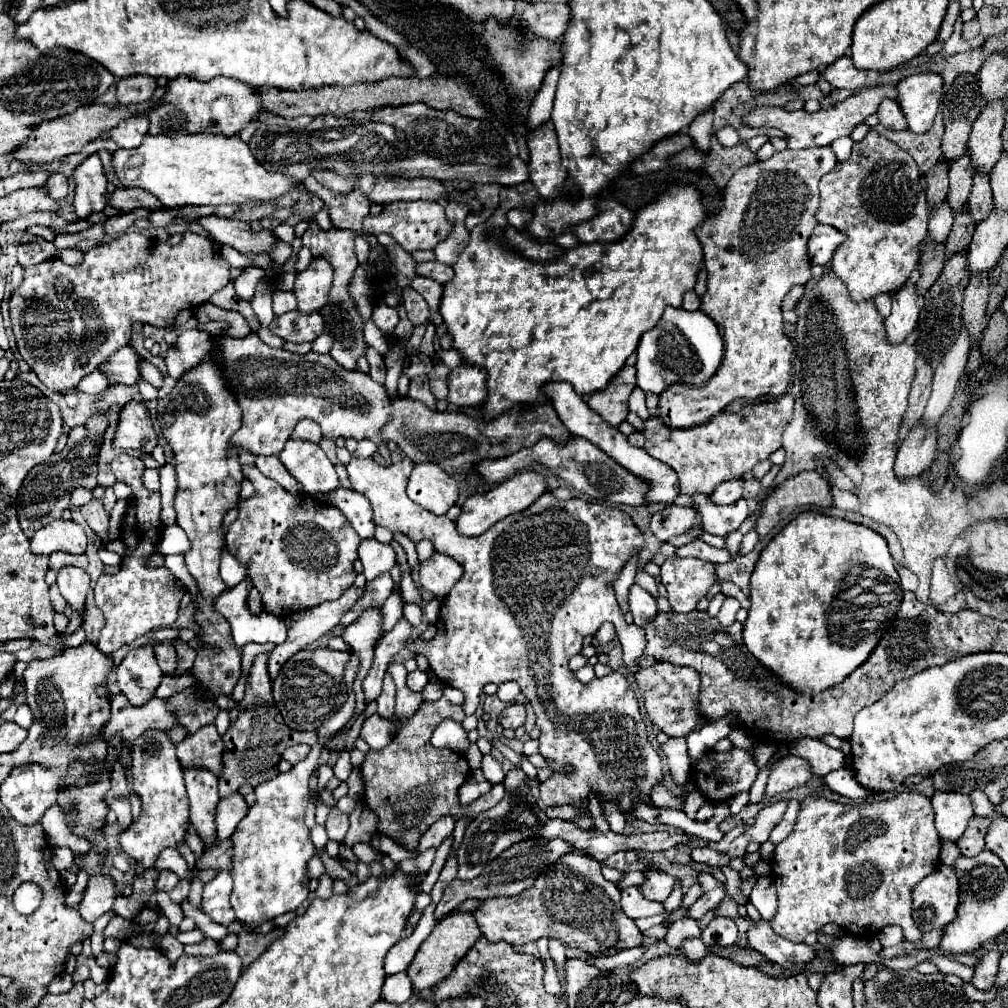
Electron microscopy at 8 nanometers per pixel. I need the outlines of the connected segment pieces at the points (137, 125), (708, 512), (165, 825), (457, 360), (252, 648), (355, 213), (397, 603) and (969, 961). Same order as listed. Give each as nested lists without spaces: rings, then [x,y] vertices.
[[[135,114],[135,116],[129,116],[127,120],[121,120],[115,128],[111,128],[109,136],[119,146],[133,148],[141,144],[141,138],[145,136],[147,128],[149,128],[149,118],[145,114]]]
[[[695,494],[695,508],[703,516],[703,530],[723,538],[729,532],[735,532],[751,514],[745,500],[737,500],[735,504],[729,506],[715,506],[709,502],[709,496],[705,494]]]
[[[148,730],[143,736],[139,736],[133,742],[133,788],[141,796],[141,818],[131,824],[129,830],[117,834],[121,848],[135,860],[139,860],[145,868],[153,868],[157,856],[165,848],[175,848],[175,844],[183,842],[185,836],[185,824],[189,822],[189,802],[187,802],[187,792],[183,786],[183,774],[181,774],[181,764],[175,754],[175,744],[171,742],[169,734],[165,730]]]
[[[436,334],[433,338],[433,343],[436,353],[439,354],[439,357],[441,358],[442,362],[446,364],[449,368],[453,369],[462,363],[463,361],[462,356],[457,350],[454,349],[454,351],[446,351],[446,352],[441,350],[439,346],[439,338],[437,337]]]
[[[257,642],[245,644],[245,648],[243,648],[243,662],[241,662],[241,670],[243,670],[243,674],[241,674],[241,684],[245,682],[245,678],[247,678],[247,674],[249,674],[249,668],[251,668],[251,664],[253,664],[253,658],[255,658],[257,654],[261,654],[261,652],[271,652],[273,648],[275,648],[275,644],[265,644],[265,646],[261,646],[261,644],[257,644]]]
[[[313,176],[309,180],[305,180],[305,184],[311,192],[315,192],[319,198],[323,198],[335,228],[347,228],[347,230],[361,232],[361,228],[363,228],[361,222],[369,214],[371,204],[359,190],[353,190],[353,192],[341,196],[341,194],[335,194],[331,190],[327,190],[325,186],[321,186]]]
[[[393,588],[393,590],[391,590],[391,594],[389,594],[389,598],[387,598],[387,600],[385,600],[385,604],[383,604],[383,610],[385,610],[385,624],[383,624],[383,632],[389,632],[389,630],[395,626],[397,618],[401,618],[401,616],[403,616],[403,608],[401,608],[401,604],[403,604],[401,592],[399,592],[397,588]]]
[[[981,948],[981,950],[979,950],[979,952],[976,952],[975,954],[964,954],[964,955],[954,955],[954,954],[950,954],[949,957],[952,958],[954,960],[957,960],[957,962],[961,962],[961,964],[965,964],[965,966],[971,966],[971,967],[975,967],[976,964],[978,963],[978,961],[982,958],[982,956],[985,954],[986,950],[985,948]]]

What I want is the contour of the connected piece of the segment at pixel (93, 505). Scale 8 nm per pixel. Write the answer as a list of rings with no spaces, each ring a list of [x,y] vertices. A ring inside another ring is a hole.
[[[93,498],[91,502],[81,506],[81,514],[85,518],[85,522],[103,538],[107,540],[107,530],[109,530],[109,514],[103,510],[101,500]]]

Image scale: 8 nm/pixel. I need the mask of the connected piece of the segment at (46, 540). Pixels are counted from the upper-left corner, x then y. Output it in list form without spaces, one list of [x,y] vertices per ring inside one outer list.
[[[63,518],[39,528],[31,538],[33,554],[47,554],[47,556],[53,552],[83,554],[85,548],[87,548],[87,538],[81,524]]]

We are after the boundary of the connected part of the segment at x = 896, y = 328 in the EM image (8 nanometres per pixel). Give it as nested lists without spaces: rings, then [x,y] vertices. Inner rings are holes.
[[[911,280],[897,292],[897,296],[893,296],[893,310],[885,320],[887,334],[893,342],[903,342],[915,328],[919,318],[917,298],[917,286]]]

